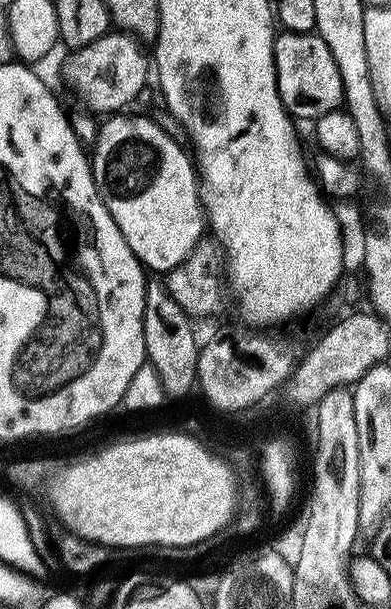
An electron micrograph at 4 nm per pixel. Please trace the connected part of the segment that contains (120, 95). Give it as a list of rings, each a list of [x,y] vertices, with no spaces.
[[[118,29],[101,36],[88,47],[72,50],[63,67],[67,83],[79,94],[79,99],[91,111],[119,113],[143,91],[149,75],[149,55],[143,52],[144,44],[133,35]]]

